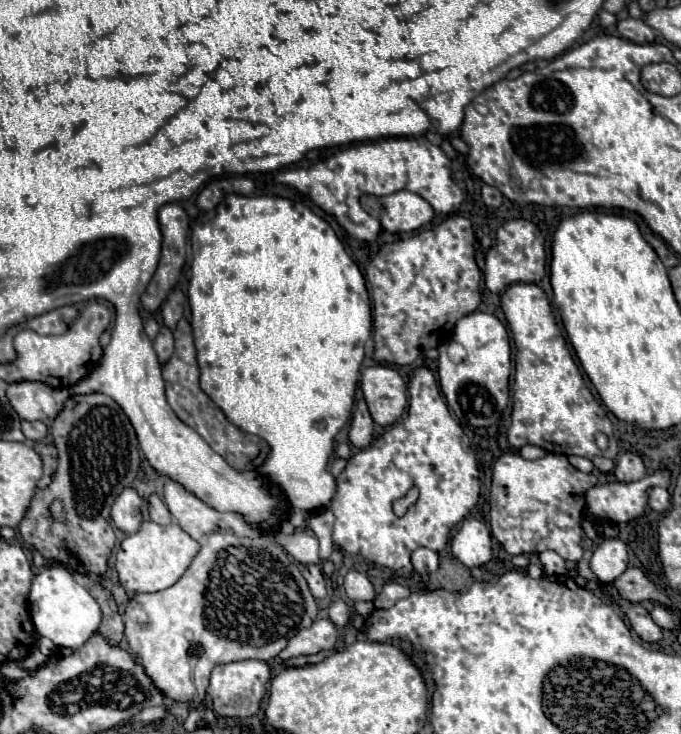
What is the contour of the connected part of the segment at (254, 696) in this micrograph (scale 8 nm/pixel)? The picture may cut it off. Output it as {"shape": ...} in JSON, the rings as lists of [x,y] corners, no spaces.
{"shape":[[[247,659],[247,661],[217,665],[211,673],[211,683],[209,683],[207,693],[213,701],[213,709],[221,717],[251,717],[261,707],[269,679],[271,679],[271,669],[265,661]]]}

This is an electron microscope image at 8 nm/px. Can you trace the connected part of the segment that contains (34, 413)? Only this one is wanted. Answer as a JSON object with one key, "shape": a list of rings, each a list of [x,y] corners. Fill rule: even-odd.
{"shape":[[[23,381],[23,383],[9,385],[7,397],[15,413],[23,421],[39,421],[39,419],[45,421],[57,417],[57,413],[63,409],[69,397],[69,391],[53,389],[37,381]]]}

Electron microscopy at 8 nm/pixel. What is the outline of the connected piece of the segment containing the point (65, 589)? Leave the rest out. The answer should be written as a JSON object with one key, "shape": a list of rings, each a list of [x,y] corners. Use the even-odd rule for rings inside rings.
{"shape":[[[47,567],[31,581],[29,589],[29,615],[35,625],[35,631],[51,639],[57,647],[77,649],[91,635],[95,635],[101,623],[101,609],[97,601],[81,587],[65,567]]]}

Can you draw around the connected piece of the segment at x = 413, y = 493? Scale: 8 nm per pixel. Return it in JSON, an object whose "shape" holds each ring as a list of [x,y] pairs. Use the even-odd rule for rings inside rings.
{"shape":[[[413,487],[403,499],[397,499],[397,501],[393,503],[393,511],[397,513],[397,517],[403,517],[403,515],[407,513],[407,509],[409,509],[415,501],[417,501],[417,489]]]}

